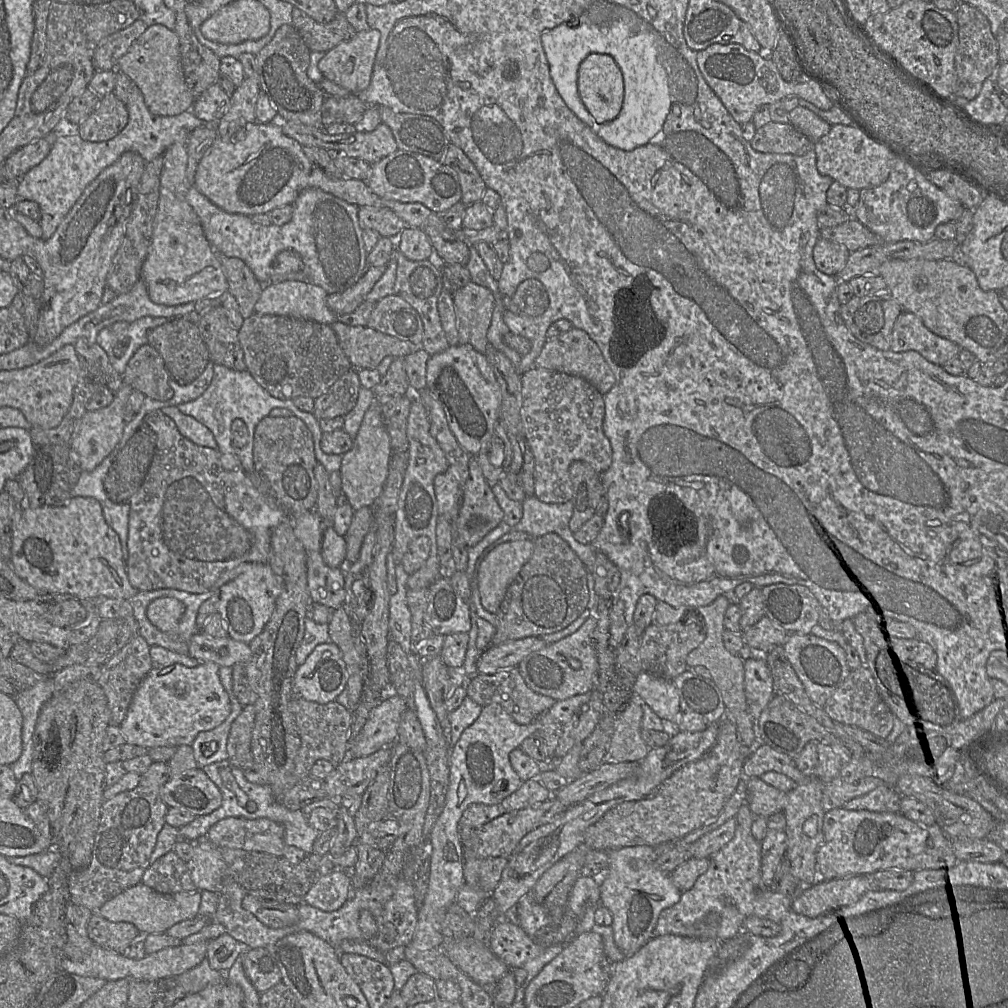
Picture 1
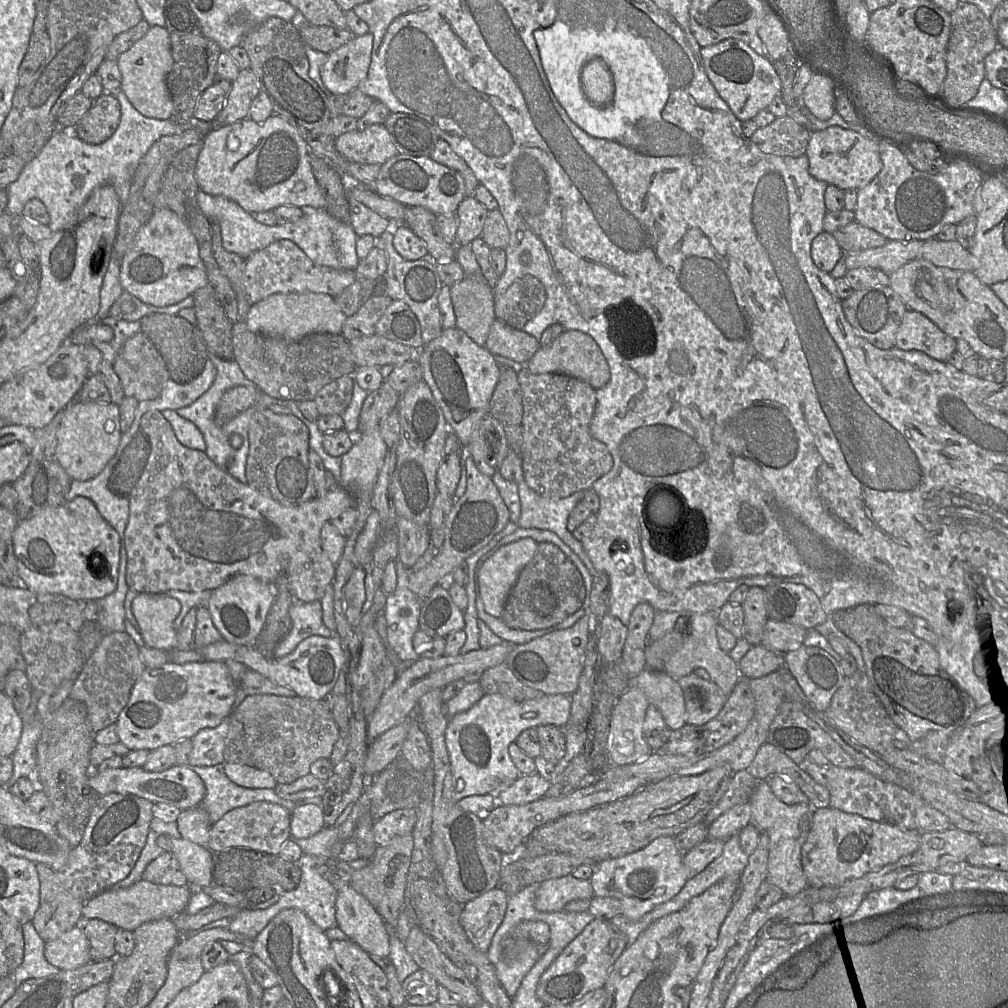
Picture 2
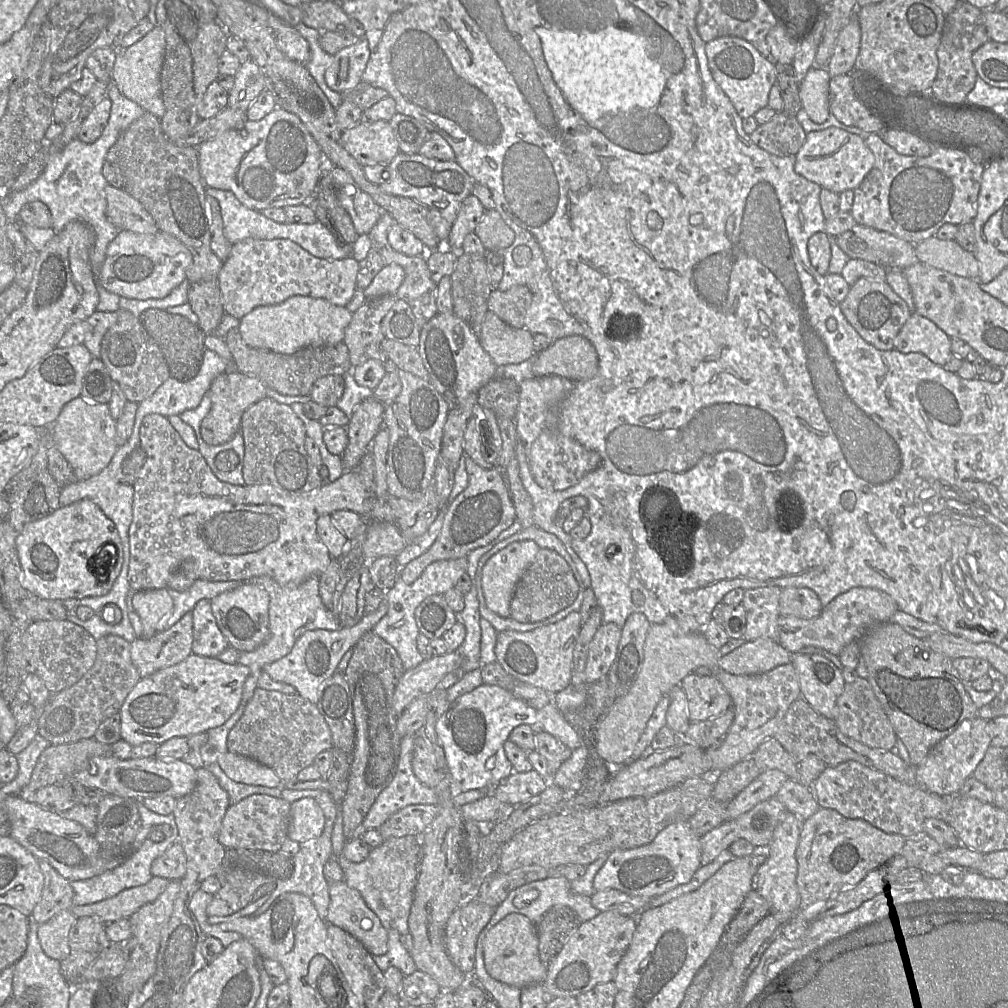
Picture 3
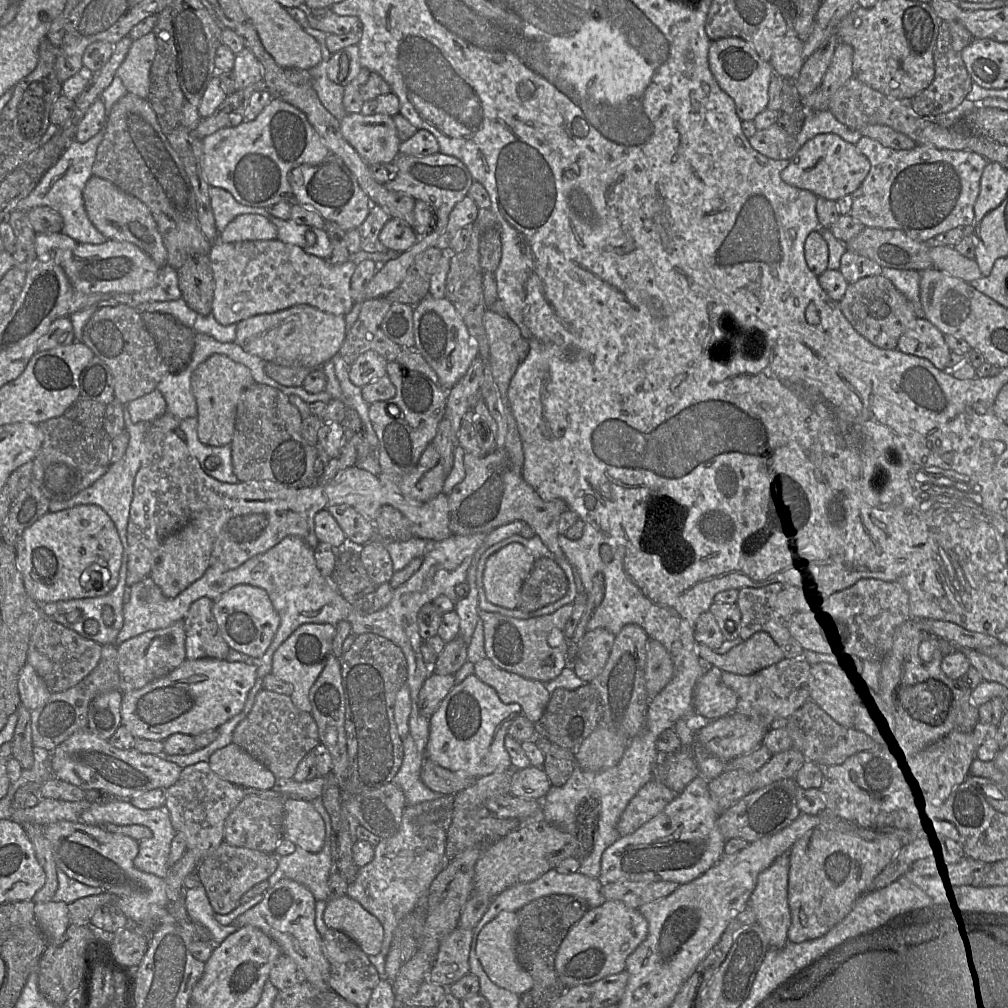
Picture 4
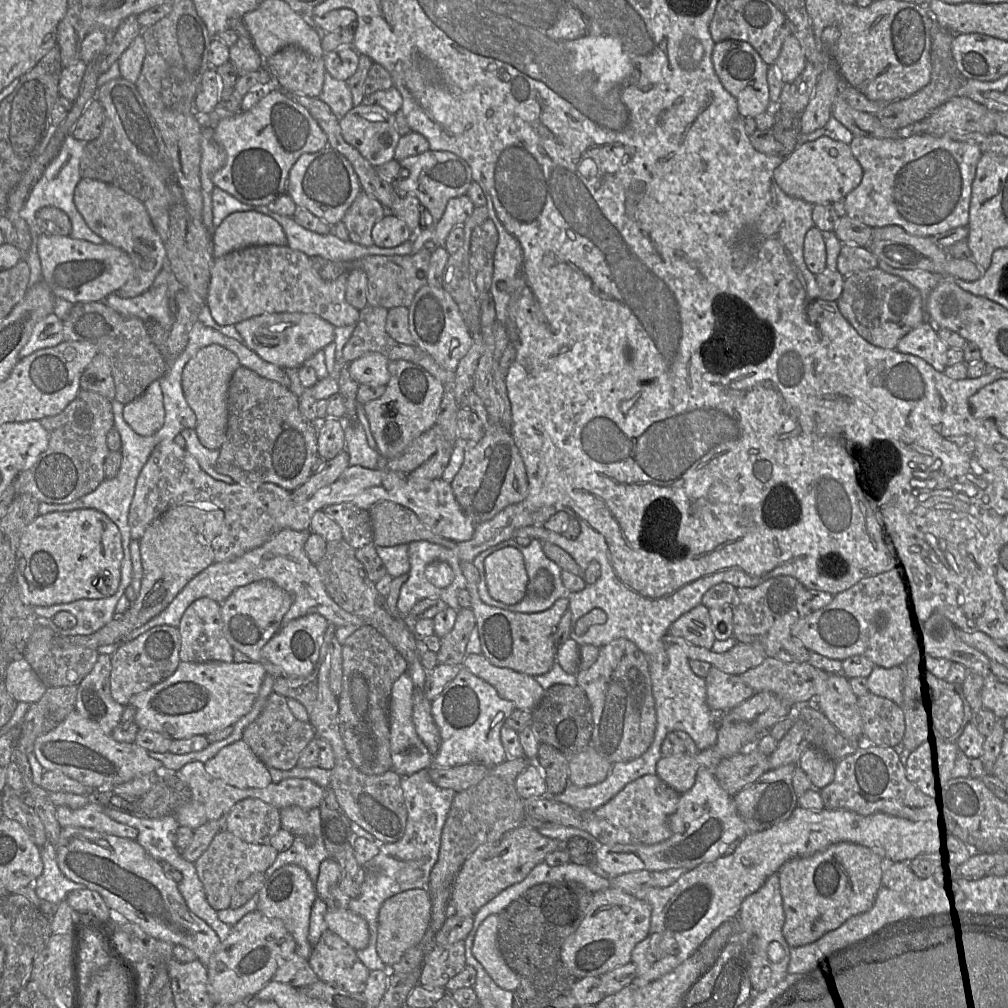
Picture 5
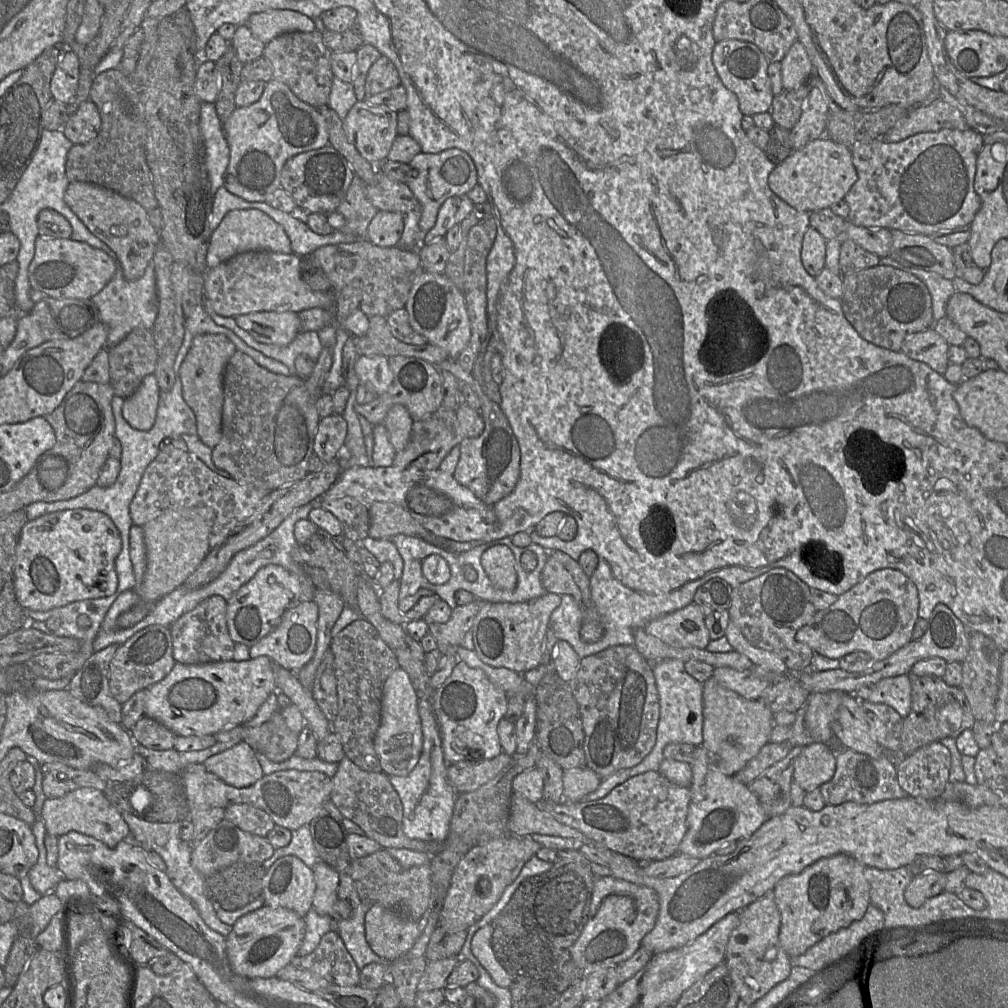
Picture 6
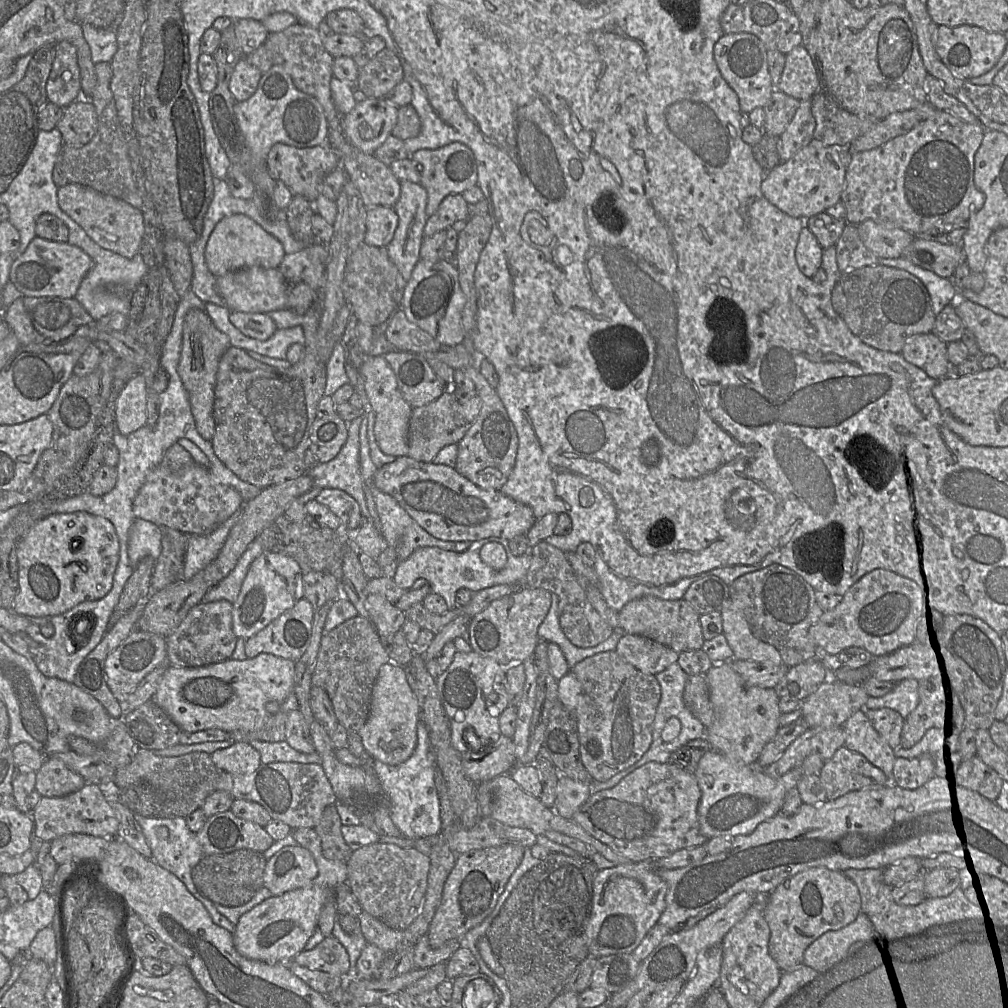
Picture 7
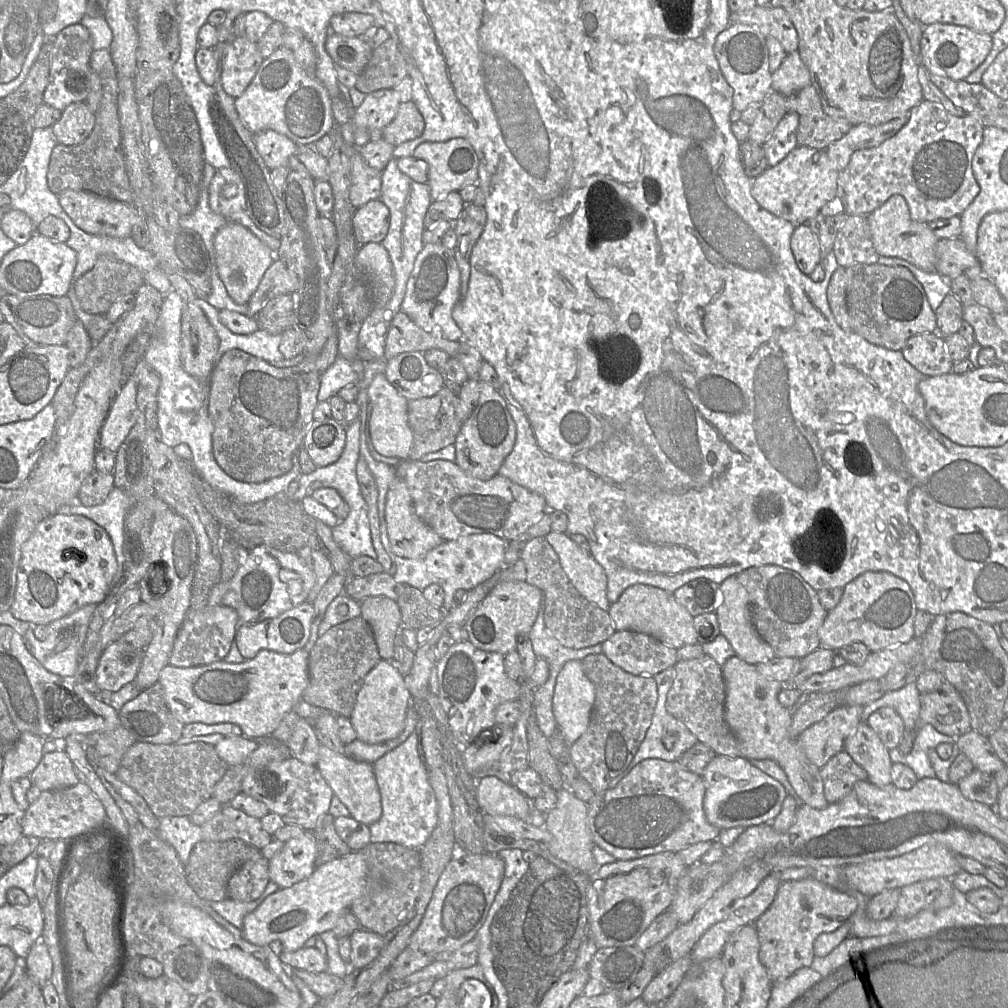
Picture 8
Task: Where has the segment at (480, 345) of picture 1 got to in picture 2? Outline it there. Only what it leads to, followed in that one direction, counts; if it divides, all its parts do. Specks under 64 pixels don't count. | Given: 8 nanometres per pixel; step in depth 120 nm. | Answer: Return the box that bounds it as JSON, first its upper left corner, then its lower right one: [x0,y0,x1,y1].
[450,278,495,347]

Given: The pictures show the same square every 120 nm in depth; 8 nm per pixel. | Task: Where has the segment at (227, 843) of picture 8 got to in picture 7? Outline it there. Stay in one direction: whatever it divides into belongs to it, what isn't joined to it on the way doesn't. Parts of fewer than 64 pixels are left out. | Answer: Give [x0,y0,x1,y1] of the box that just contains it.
[192,849,266,907]

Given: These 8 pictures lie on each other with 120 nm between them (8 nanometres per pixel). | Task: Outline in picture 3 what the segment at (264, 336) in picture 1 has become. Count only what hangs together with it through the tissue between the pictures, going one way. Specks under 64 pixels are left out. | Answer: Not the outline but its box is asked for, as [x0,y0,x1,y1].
[224,328,353,396]

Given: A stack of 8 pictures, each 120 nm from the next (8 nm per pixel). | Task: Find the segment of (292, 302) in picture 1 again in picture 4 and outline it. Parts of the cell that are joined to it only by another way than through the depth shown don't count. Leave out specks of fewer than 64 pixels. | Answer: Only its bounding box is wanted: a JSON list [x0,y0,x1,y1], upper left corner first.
[235,304,346,369]

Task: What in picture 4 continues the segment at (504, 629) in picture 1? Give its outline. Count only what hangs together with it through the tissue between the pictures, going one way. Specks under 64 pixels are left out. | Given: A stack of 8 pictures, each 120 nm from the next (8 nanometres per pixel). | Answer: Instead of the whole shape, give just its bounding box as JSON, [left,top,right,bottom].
[517,557,567,612]

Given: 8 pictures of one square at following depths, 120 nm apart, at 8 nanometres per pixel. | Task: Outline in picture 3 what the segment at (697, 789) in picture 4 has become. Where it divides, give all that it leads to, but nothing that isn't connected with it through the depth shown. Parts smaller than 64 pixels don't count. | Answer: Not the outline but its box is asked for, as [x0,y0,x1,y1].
[593,820,700,898]

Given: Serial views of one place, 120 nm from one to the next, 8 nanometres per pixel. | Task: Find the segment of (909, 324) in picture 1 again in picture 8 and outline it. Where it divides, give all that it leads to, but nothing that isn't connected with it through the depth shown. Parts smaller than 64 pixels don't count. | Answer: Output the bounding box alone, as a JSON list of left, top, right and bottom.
[902,332,953,377]

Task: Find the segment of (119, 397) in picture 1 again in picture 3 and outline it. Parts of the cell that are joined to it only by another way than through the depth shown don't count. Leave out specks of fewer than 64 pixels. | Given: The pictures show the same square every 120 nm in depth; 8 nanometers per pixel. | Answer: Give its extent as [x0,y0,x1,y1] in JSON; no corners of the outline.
[52,396,119,481]

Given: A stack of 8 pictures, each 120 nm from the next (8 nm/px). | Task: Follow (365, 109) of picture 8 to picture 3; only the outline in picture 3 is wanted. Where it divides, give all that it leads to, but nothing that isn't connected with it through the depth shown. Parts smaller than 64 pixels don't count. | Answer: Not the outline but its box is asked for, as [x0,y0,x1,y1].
[342,122,400,167]

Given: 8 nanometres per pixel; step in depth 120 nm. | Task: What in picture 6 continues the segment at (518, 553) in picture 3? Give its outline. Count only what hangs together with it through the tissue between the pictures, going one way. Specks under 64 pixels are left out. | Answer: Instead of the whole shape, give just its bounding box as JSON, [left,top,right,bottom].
[481,545,517,591]

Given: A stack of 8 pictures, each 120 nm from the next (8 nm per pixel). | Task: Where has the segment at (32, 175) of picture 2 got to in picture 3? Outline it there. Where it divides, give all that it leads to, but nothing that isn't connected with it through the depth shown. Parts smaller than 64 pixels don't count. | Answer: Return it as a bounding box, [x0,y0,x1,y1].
[3,84,147,278]

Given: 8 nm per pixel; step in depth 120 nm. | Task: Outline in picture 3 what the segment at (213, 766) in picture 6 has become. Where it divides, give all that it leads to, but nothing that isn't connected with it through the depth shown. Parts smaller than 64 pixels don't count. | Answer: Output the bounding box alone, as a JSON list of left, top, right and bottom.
[216,751,283,788]

